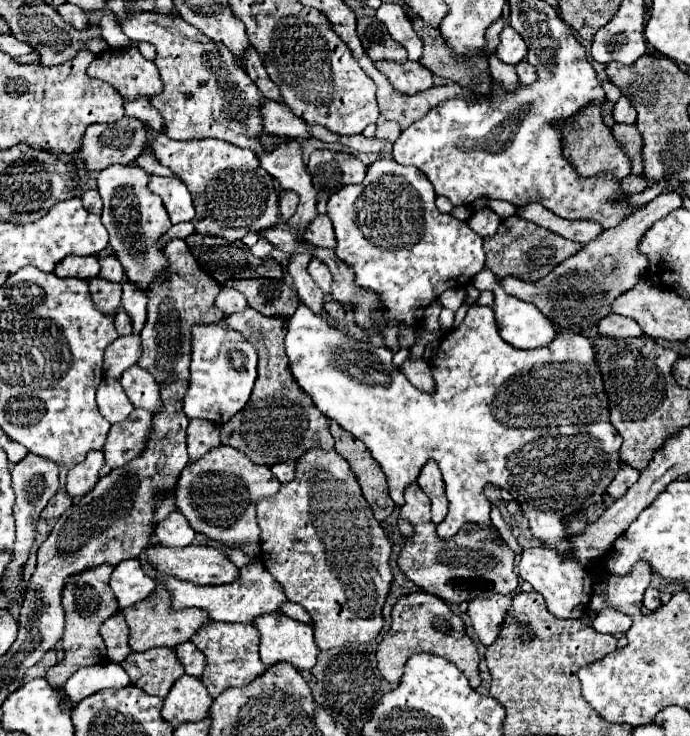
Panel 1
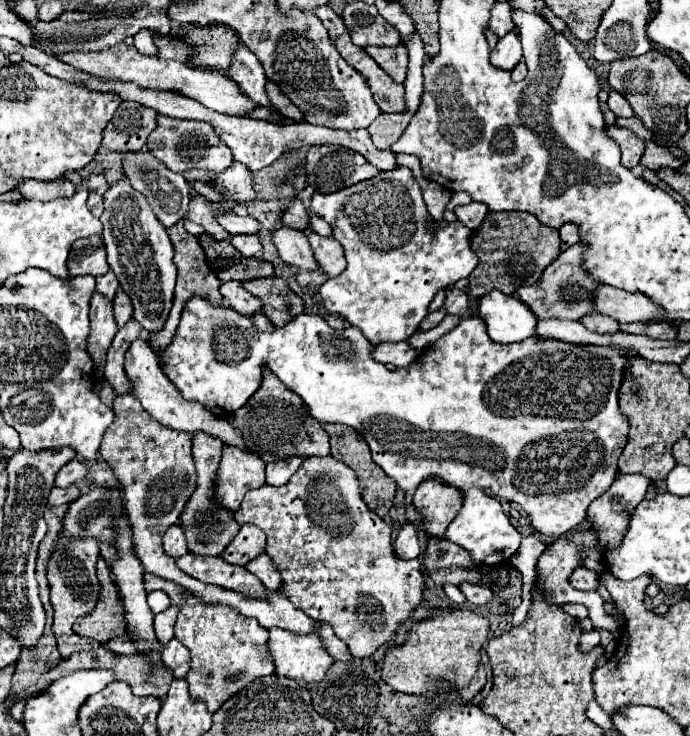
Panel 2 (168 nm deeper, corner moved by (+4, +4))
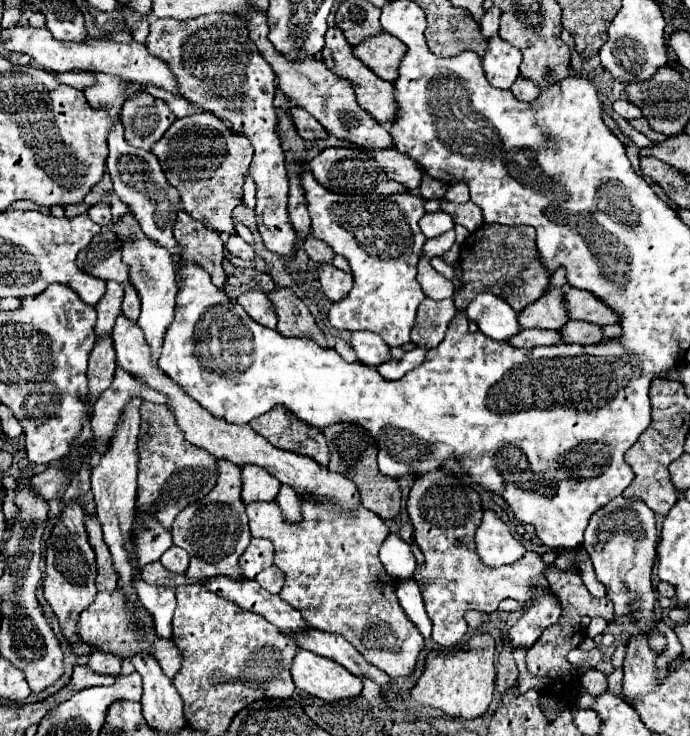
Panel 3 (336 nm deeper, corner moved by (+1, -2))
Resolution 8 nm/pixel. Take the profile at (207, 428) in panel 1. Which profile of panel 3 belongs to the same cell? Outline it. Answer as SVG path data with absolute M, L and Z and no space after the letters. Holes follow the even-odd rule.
M225 459L219 461L219 477L215 489L201 501L201 505L189 505L181 511L171 527L173 543L181 549L187 549L191 563L187 569L187 577L191 583L205 583L211 577L225 575L235 581L243 581L245 577L239 571L239 557L247 549L251 541L245 505L241 501L241 469Z

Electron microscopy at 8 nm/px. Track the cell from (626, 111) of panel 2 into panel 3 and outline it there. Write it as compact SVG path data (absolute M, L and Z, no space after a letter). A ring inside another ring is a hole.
M615 101L615 103L613 103L613 111L615 111L617 115L621 115L623 119L627 119L627 121L639 119L639 117L643 115L641 109L639 109L637 105L633 105L631 101Z

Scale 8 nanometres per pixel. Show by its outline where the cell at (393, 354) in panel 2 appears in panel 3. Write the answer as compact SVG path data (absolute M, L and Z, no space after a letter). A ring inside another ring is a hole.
M353 331L349 345L355 349L357 357L365 365L379 367L383 361L389 359L389 347L383 343L383 339L371 331Z

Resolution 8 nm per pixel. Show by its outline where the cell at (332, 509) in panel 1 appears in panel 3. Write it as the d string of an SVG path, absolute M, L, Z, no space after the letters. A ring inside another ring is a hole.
M301 499L303 521L301 523L287 523L281 517L281 509L277 501L273 503L249 503L249 527L253 537L267 537L275 545L275 565L285 573L285 587L281 591L281 599L287 601L291 607L301 611L303 619L327 633L343 635L369 663L383 669L389 677L409 677L415 671L417 657L425 647L425 641L417 627L409 621L403 607L395 595L395 579L389 577L377 557L379 547L383 545L389 529L383 519L371 513L365 507L359 507L357 513L343 515L331 503L315 503L311 499Z

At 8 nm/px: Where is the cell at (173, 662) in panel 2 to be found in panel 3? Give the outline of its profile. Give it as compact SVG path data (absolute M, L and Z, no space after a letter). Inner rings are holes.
M115 589L111 593L97 593L95 601L79 615L79 623L77 623L77 633L81 635L81 641L91 645L95 651L103 651L103 653L111 653L111 655L119 655L123 661L129 661L131 655L141 655L141 653L149 653L153 659L157 659L159 667L163 669L163 673L173 679L177 675L177 671L181 669L181 651L175 647L175 643L171 639L161 639L155 633L155 625L153 625L153 617L147 611L137 613L127 613L125 611L125 599L123 599L123 591Z

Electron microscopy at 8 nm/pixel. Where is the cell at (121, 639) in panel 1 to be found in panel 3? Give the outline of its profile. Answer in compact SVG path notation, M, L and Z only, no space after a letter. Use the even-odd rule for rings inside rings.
M85 511L85 527L87 527L87 535L89 535L89 543L95 551L95 561L97 561L97 589L99 591L115 591L117 589L117 575L111 563L111 553L109 547L103 539L103 531L101 531L101 523L89 513Z

